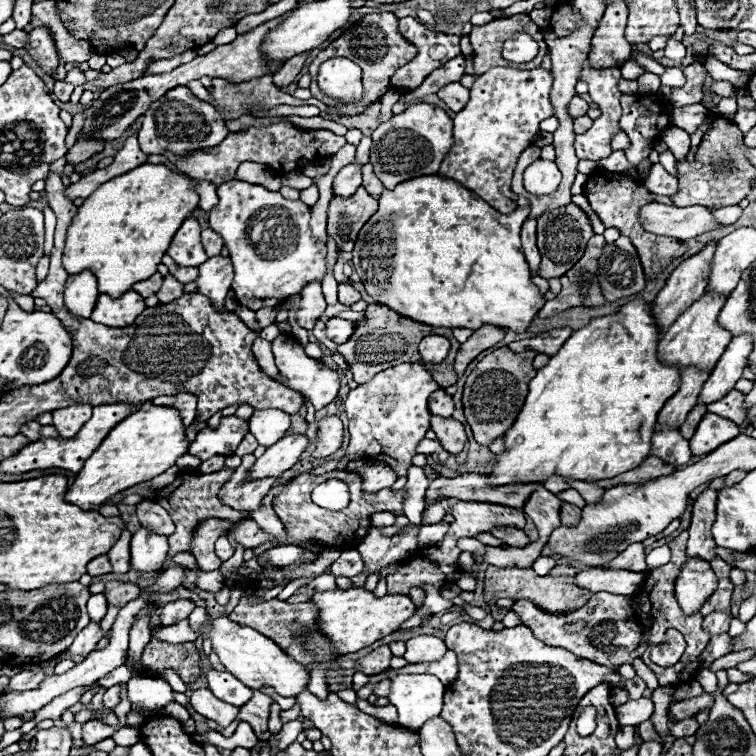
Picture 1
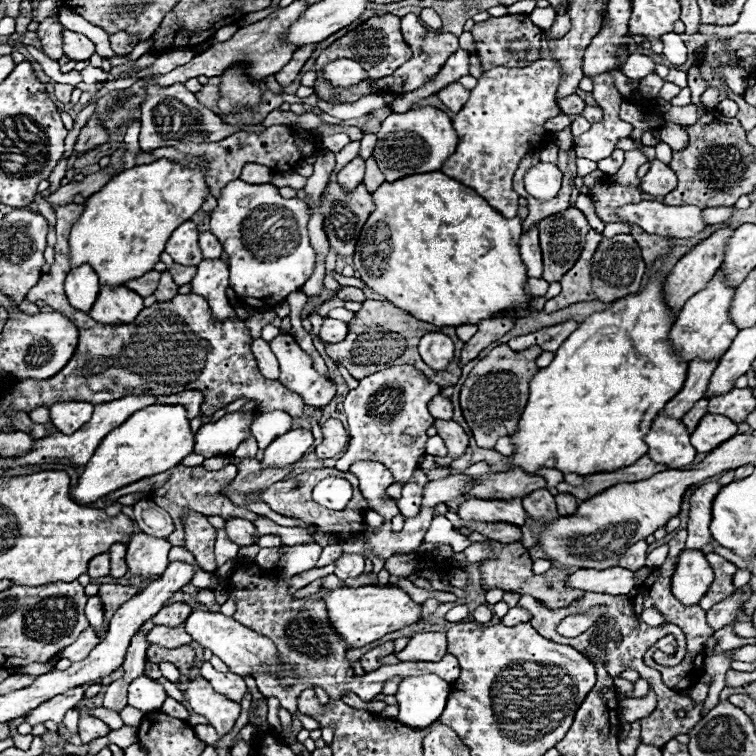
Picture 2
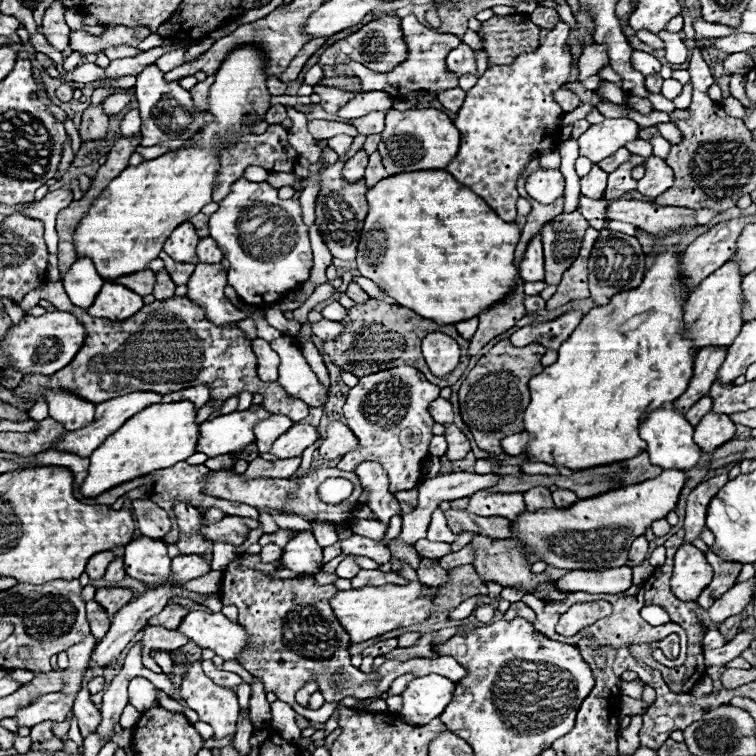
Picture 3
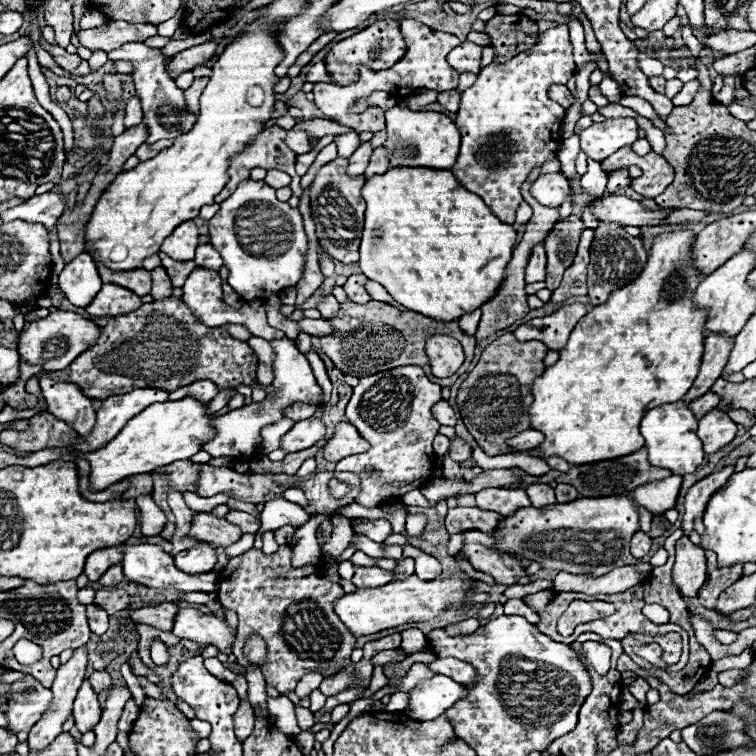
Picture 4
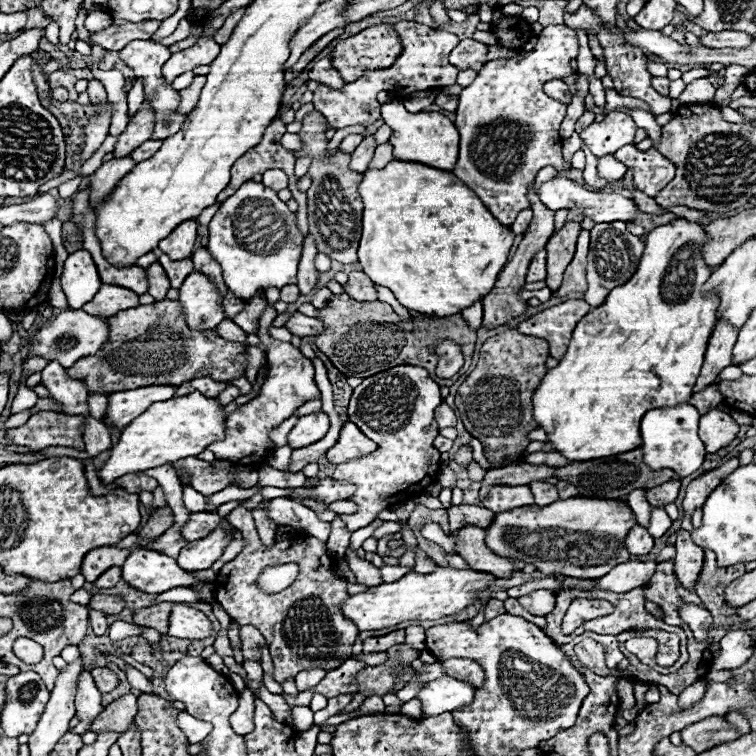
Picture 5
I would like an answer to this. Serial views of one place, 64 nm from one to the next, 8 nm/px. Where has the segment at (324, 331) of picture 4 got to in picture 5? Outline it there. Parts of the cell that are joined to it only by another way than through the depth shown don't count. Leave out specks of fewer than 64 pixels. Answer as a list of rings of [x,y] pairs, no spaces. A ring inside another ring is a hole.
[[[300,312],[290,314],[290,318],[284,324],[294,336],[316,336],[322,330],[322,322],[310,316],[304,316]]]

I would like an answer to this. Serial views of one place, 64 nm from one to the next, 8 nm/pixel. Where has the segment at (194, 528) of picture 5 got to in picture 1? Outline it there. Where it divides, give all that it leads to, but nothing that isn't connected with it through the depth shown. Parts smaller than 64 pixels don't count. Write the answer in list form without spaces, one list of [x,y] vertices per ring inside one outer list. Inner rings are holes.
[[[254,520],[236,522],[236,524],[232,526],[230,534],[236,538],[236,542],[240,542],[240,544],[246,546],[246,548],[256,548],[256,546],[260,546],[260,544],[266,542],[266,540],[276,540],[276,538],[268,536],[266,532],[262,532]]]

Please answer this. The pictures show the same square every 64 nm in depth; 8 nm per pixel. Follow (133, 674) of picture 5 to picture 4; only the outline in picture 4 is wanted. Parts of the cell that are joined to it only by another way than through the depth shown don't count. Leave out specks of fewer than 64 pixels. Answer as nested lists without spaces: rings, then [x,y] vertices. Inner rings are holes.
[[[136,676],[136,678],[138,678],[140,686],[144,688],[144,692],[146,692],[150,698],[156,698],[156,700],[164,700],[164,696],[162,696],[162,690],[160,690],[156,684],[148,682],[148,678],[146,678],[146,676]]]

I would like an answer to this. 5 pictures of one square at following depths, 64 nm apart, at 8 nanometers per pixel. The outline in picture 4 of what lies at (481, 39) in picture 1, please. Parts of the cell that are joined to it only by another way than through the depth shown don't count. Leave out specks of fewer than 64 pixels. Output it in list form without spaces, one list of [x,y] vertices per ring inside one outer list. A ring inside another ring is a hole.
[[[496,14],[492,20],[486,22],[486,30],[490,36],[490,46],[496,52],[494,62],[508,62],[512,56],[530,50],[538,40],[538,26],[536,22],[528,20],[524,14],[516,16],[502,16]]]

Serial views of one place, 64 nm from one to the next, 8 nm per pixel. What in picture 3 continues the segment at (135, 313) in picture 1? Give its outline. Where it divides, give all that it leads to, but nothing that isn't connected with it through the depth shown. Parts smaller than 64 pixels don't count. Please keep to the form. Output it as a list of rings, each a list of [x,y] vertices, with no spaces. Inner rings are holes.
[[[104,282],[102,290],[98,292],[94,304],[88,308],[88,312],[96,318],[108,318],[108,320],[126,320],[134,316],[142,308],[142,296],[136,296],[128,288],[120,288],[120,284]]]

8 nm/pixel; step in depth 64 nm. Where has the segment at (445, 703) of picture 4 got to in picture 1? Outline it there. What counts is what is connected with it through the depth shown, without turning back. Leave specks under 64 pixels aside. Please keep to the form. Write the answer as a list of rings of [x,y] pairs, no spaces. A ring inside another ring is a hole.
[[[400,674],[392,678],[392,692],[388,694],[390,704],[398,708],[398,724],[410,730],[418,730],[424,722],[440,716],[446,686],[434,674]]]

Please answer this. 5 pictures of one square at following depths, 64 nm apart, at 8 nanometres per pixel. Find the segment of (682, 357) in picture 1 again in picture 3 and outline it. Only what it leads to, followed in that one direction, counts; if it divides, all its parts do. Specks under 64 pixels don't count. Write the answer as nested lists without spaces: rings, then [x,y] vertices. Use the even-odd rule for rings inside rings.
[[[730,260],[692,290],[692,296],[688,298],[686,304],[684,320],[688,324],[686,336],[692,336],[696,348],[730,346],[732,340],[740,334],[740,328],[744,326],[744,320],[740,316],[740,308],[744,308],[744,302],[740,300],[740,284],[742,284],[740,264],[736,260]]]

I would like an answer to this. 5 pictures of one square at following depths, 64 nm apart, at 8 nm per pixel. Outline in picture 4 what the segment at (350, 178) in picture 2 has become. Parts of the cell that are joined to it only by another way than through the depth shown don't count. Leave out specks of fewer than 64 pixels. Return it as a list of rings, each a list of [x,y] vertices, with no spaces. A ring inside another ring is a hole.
[[[364,142],[364,144],[360,144],[360,148],[348,158],[348,160],[350,160],[350,164],[348,164],[348,174],[350,174],[350,176],[360,176],[360,174],[364,174],[372,150],[374,150],[372,144],[370,144],[370,142]]]

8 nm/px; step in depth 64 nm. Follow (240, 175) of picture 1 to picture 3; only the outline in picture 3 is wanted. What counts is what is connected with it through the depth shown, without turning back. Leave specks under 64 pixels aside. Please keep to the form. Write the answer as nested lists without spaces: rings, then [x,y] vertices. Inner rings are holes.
[[[249,166],[244,172],[244,178],[250,182],[263,182],[267,180],[269,171],[260,166]]]

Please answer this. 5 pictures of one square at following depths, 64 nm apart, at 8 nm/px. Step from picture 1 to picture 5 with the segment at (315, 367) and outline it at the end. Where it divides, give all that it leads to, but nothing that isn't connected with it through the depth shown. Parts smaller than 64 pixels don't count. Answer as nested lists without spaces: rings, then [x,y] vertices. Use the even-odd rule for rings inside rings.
[[[264,332],[260,334],[260,340],[262,344],[266,344],[266,362],[268,362],[268,378],[262,384],[260,396],[256,396],[248,404],[238,406],[238,410],[234,410],[228,416],[226,438],[222,442],[208,446],[208,450],[214,452],[216,460],[228,460],[232,464],[242,464],[254,470],[266,464],[258,460],[270,456],[276,450],[274,442],[270,440],[270,432],[278,428],[286,418],[290,418],[298,406],[320,396],[320,390],[314,382],[314,366],[298,348],[294,348],[290,342],[280,342],[276,338],[270,338]]]

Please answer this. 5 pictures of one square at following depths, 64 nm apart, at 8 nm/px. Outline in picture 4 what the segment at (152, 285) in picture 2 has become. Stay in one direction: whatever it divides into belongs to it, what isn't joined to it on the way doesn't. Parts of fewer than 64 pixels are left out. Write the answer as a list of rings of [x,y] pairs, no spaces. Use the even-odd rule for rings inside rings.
[[[96,262],[96,264],[98,264],[98,272],[104,282],[128,288],[128,290],[136,292],[138,296],[150,294],[150,272],[148,270],[140,268],[140,270],[128,270],[128,272],[112,272],[112,270],[104,268],[100,262]]]

